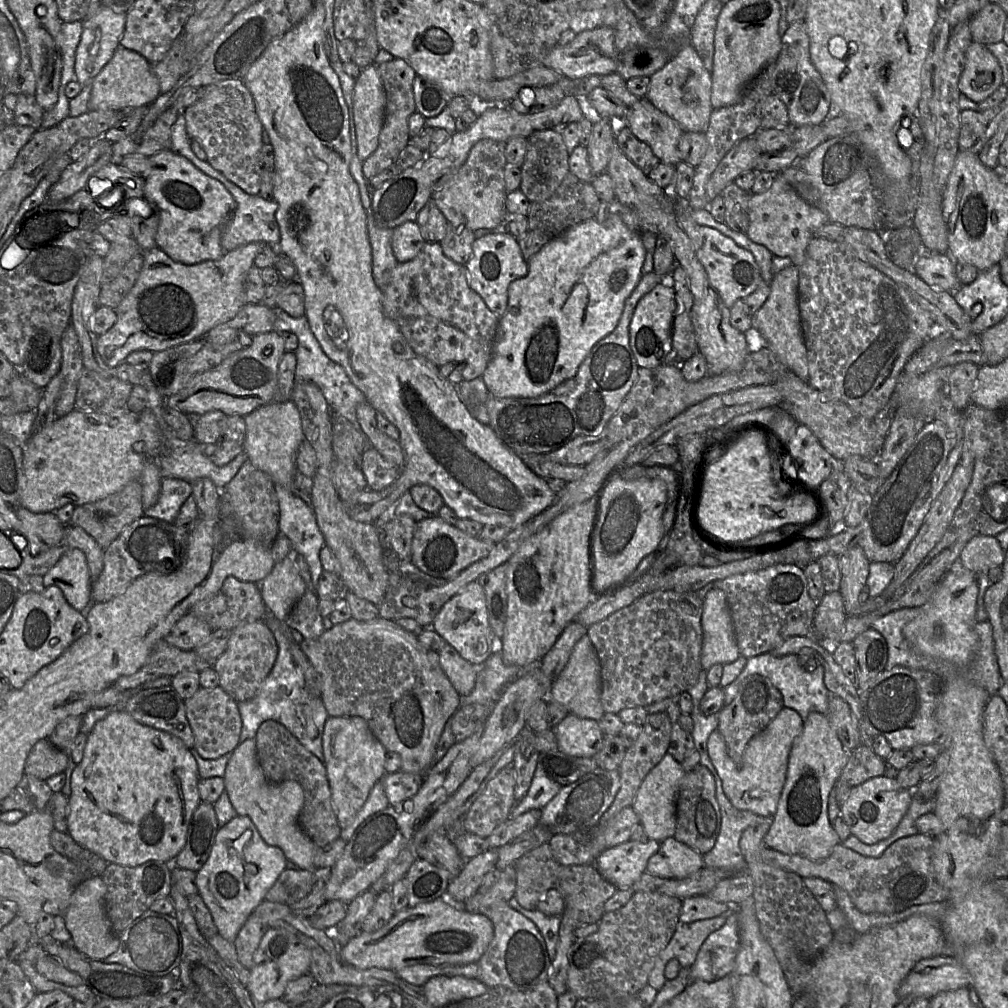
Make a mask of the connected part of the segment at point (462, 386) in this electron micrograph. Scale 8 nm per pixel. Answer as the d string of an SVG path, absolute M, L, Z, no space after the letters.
M481 377L471 381L462 379L459 384L454 384L461 401L466 405L471 415L480 423L489 425L489 415L485 402L489 397L489 391Z

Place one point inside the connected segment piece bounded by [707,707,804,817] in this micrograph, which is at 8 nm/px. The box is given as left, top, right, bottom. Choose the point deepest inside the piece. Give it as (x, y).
(755, 784)

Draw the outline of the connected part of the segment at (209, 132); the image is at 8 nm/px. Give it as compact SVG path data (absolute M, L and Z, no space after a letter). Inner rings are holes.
M243 79L221 80L206 86L204 96L183 110L187 133L204 149L206 161L250 195L257 195L264 171L260 161L263 126Z

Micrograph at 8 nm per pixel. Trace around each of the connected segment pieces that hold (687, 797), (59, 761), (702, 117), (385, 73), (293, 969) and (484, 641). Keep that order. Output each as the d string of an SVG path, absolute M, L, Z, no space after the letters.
M700 763L682 777L676 799L674 838L702 856L716 843L721 828L721 811L716 798L716 784L711 772Z
M49 739L37 741L26 759L24 774L40 780L64 772L68 765L68 756L52 745Z
M686 43L668 62L650 77L647 98L659 110L673 118L684 132L706 132L711 112L712 77L692 43Z
M394 58L391 61L378 64L377 70L385 90L386 107L378 146L374 153L362 162L363 174L368 180L396 162L401 151L407 146L410 138L408 119L416 110L413 92L413 82L416 72L413 68L403 59Z
M268 928L254 953L246 988L253 1001L262 1005L281 998L287 984L307 973L309 965L310 951L295 934L284 928Z
M477 581L470 582L442 606L431 629L476 667L482 666L497 648L498 639L489 623L485 592Z

